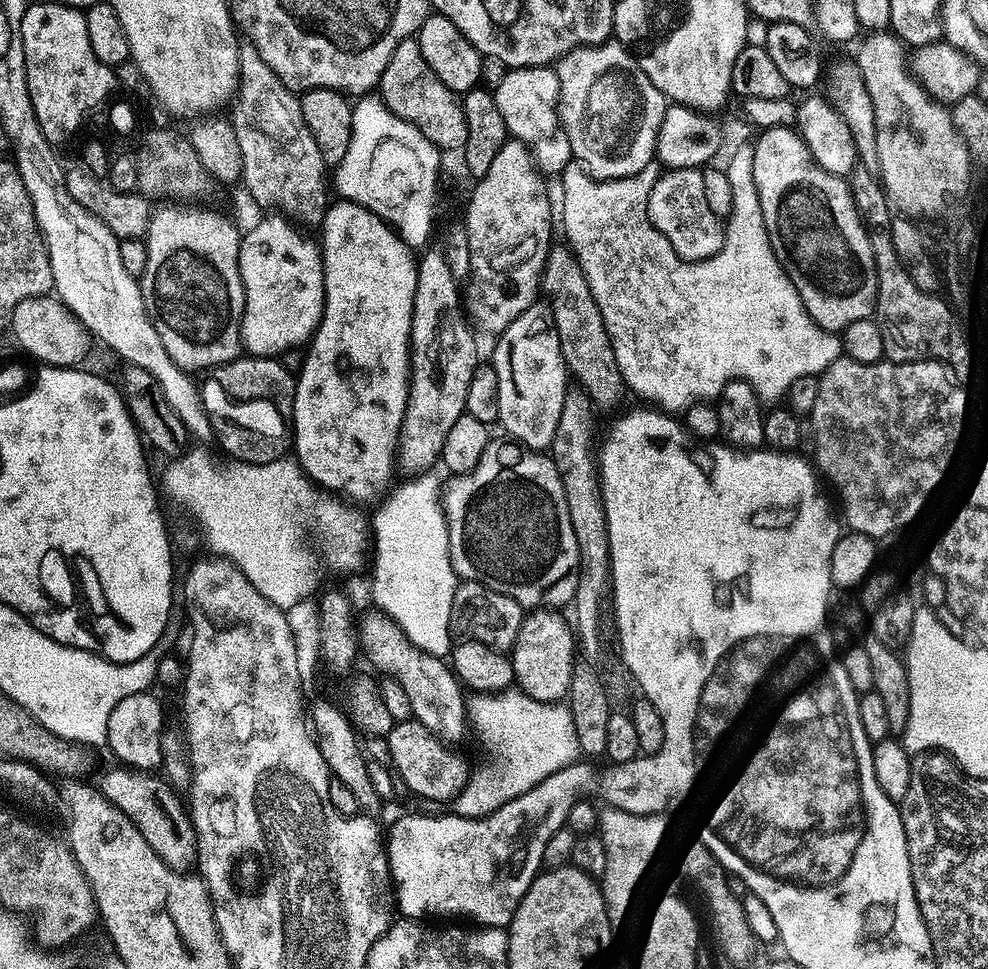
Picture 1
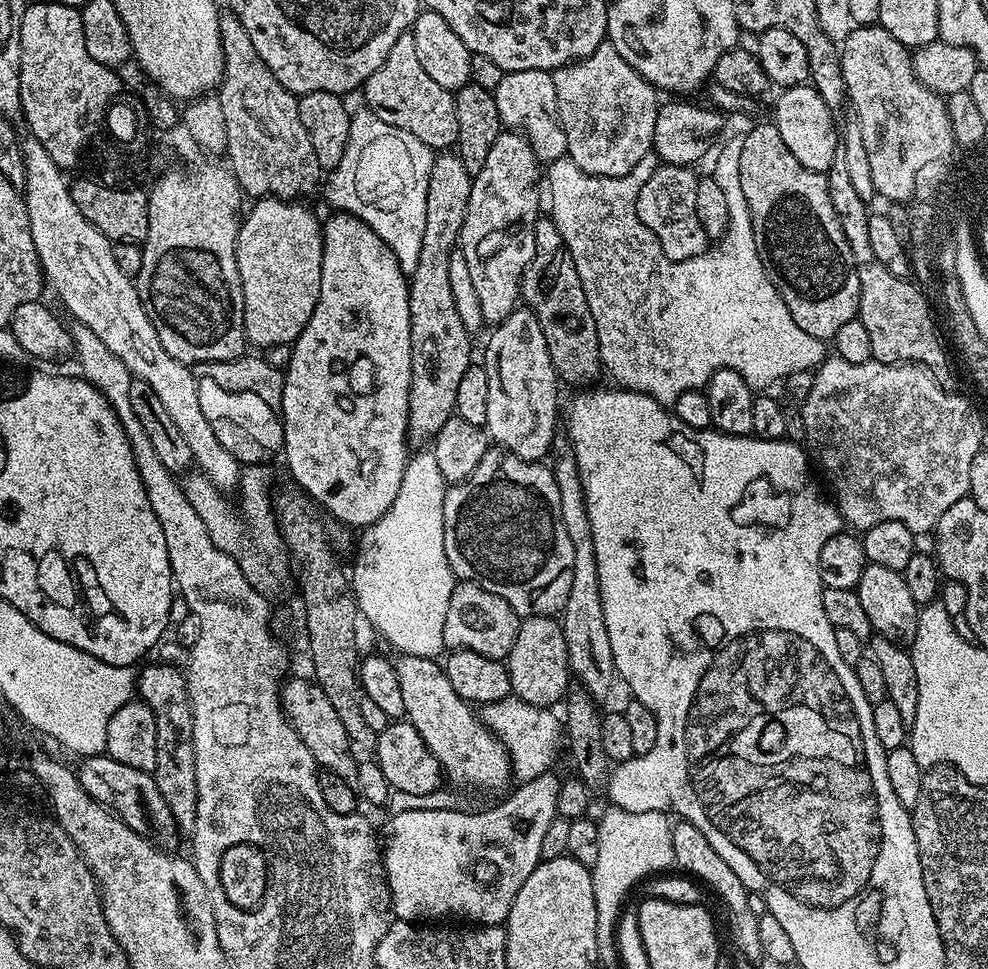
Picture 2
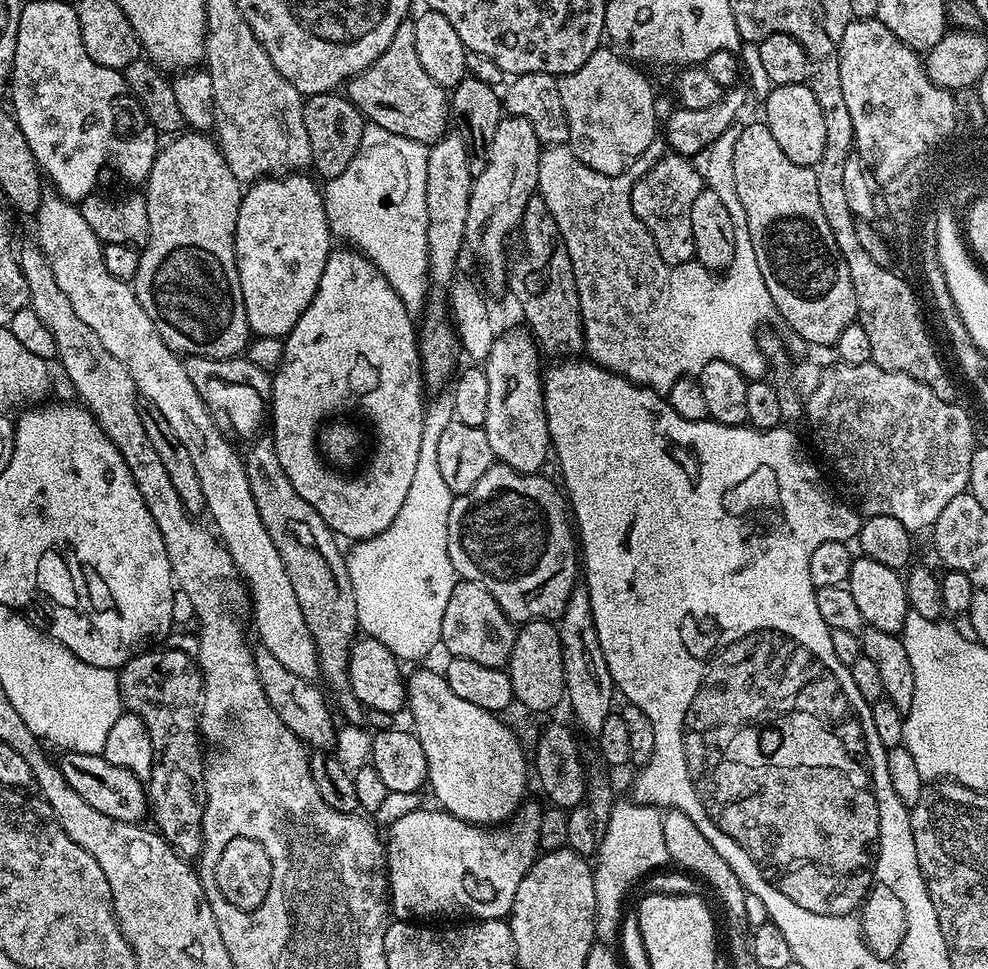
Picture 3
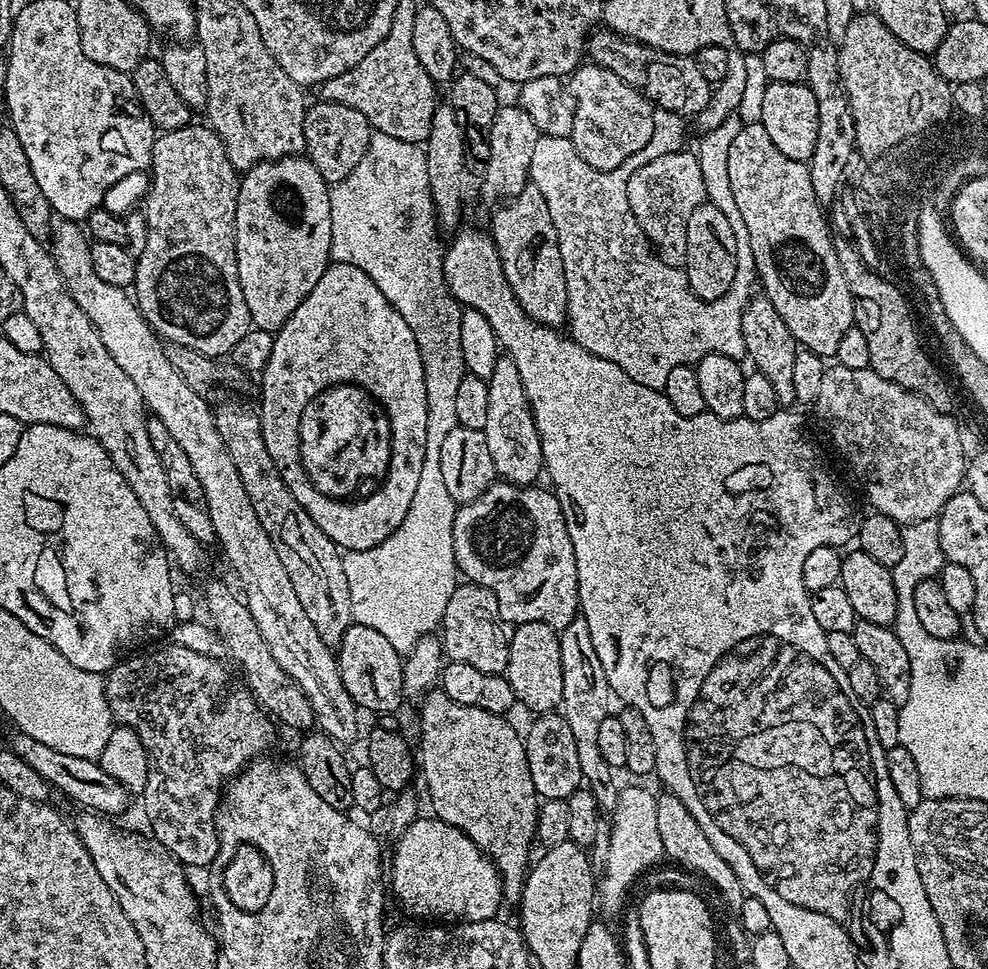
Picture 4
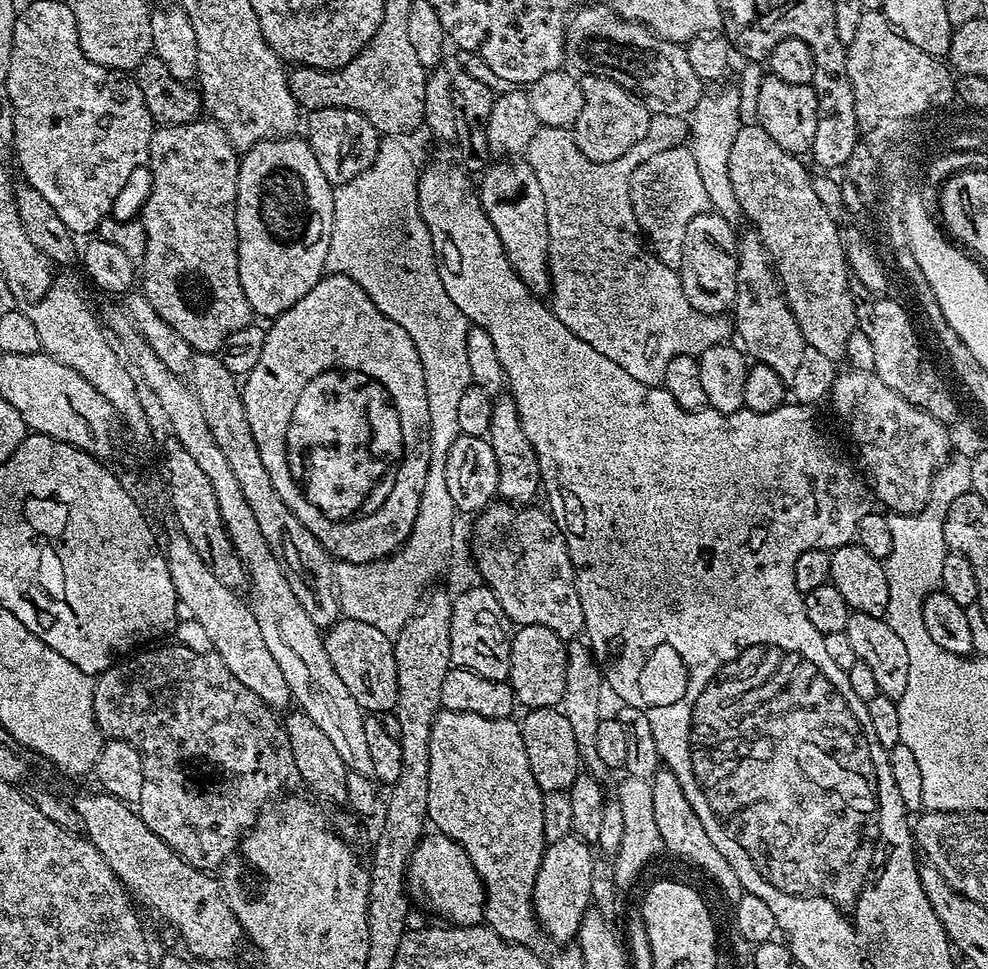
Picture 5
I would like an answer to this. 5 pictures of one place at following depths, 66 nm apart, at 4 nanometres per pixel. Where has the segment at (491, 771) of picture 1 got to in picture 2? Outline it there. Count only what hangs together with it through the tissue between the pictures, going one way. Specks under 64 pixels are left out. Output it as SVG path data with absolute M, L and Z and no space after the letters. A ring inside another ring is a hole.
M509 698L499 700L493 704L483 705L479 709L478 715L483 720L486 727L499 738L504 747L508 749L508 755L512 762L513 773L520 772L520 780L527 782L533 780L541 771L539 760L548 760L552 756L552 751L556 748L556 743L561 743L562 728L556 725L553 713L547 708L539 708L533 704L527 704L525 700Z

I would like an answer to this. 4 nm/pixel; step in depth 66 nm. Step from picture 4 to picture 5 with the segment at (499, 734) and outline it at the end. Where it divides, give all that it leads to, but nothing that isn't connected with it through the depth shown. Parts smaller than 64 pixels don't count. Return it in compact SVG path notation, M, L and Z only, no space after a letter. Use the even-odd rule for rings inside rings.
M443 710L438 713L430 734L428 820L439 835L448 836L464 847L484 884L484 920L487 927L493 928L512 944L532 946L542 936L532 895L536 872L542 866L546 847L543 801L544 792L530 770L521 725L515 719L495 720L482 718L482 714Z

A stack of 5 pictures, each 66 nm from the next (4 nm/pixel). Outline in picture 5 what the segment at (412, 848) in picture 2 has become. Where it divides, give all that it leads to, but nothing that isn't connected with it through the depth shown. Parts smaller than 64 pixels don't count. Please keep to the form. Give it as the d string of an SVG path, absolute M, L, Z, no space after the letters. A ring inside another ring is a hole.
M425 834L420 837L408 860L406 884L413 893L424 891L425 898L453 925L472 928L484 920L484 884L464 847L448 836Z

